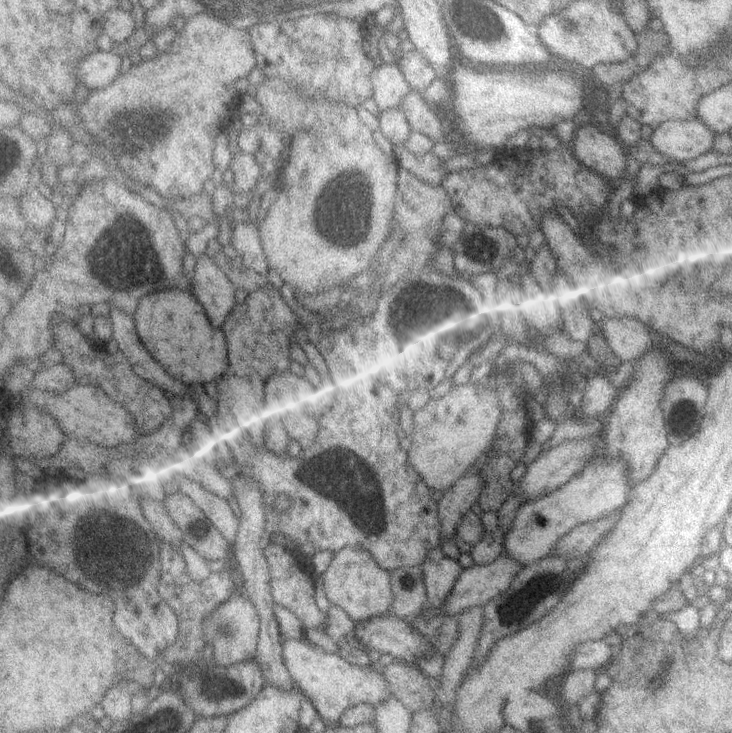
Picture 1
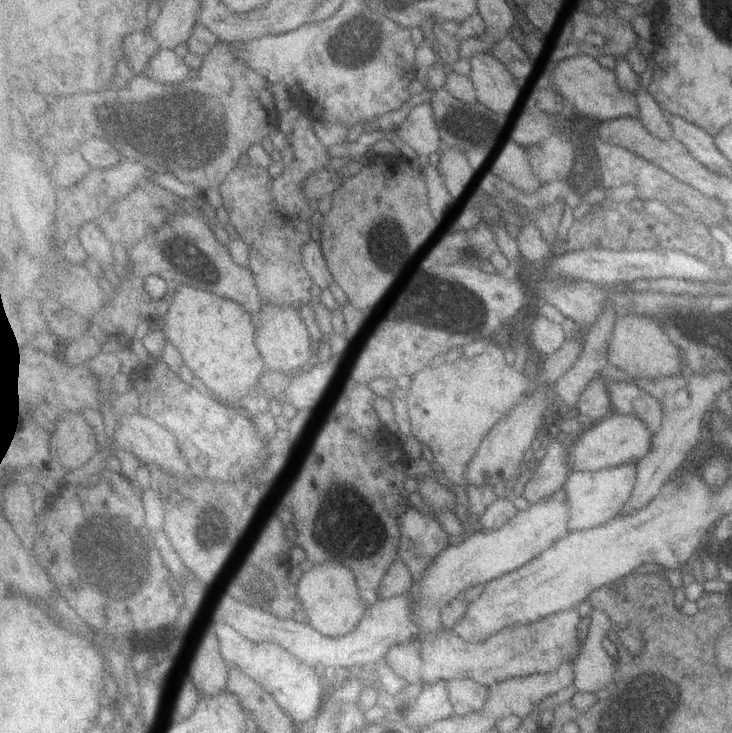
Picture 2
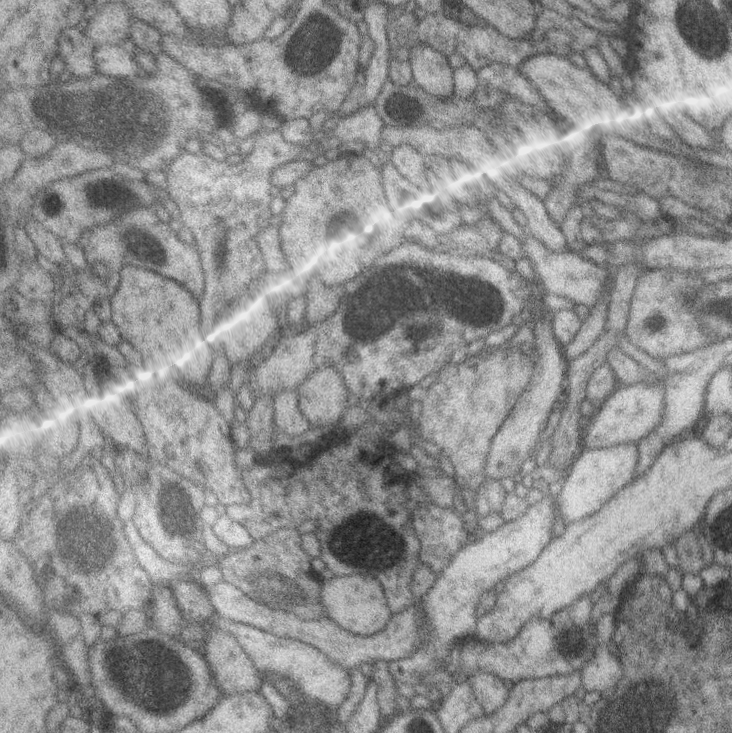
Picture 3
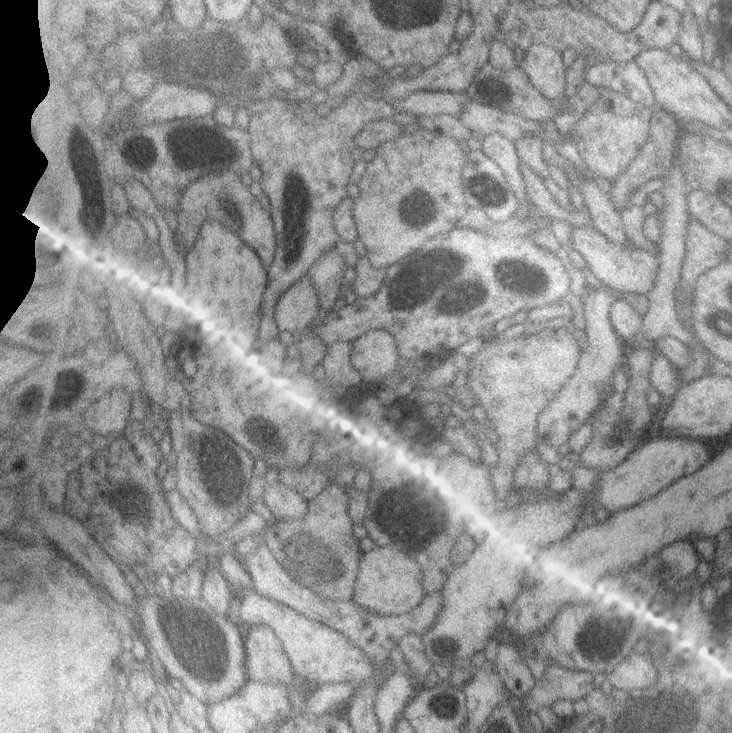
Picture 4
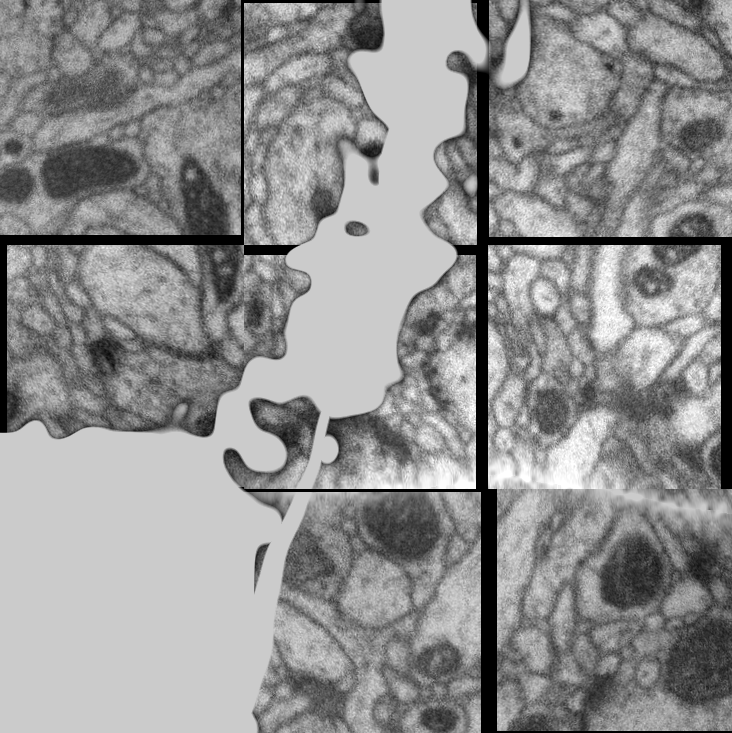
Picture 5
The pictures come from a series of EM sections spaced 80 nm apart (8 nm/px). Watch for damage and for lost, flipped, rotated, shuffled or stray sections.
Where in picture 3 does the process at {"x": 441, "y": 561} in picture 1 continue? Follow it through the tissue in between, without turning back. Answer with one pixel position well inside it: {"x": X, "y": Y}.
{"x": 444, "y": 533}

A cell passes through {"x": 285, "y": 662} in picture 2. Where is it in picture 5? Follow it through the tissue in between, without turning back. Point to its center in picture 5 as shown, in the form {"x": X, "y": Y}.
{"x": 309, "y": 649}

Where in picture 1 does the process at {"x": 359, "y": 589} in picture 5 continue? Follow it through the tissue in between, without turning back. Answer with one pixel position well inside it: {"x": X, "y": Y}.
{"x": 356, "y": 582}

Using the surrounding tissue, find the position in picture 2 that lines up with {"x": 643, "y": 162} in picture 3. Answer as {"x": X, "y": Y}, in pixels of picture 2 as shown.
{"x": 636, "y": 168}

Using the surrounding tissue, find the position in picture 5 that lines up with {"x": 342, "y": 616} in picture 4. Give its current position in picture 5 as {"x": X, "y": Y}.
{"x": 332, "y": 614}

